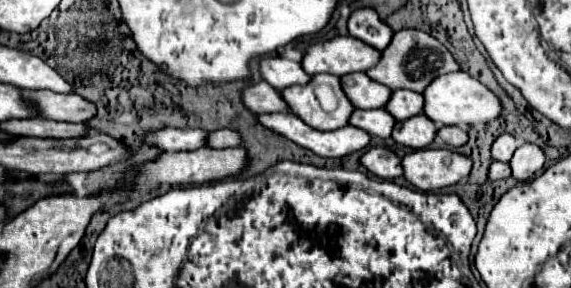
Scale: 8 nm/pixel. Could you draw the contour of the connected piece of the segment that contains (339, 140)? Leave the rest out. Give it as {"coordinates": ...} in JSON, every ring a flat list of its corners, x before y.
{"coordinates":[[289,111,281,113,263,113,257,115,257,121,269,129,275,131,293,143,297,143,303,149,309,149,321,157,343,157,353,151,359,151,369,145,371,137,353,125,339,127,333,131,317,131,309,125,305,125,297,115]]}

